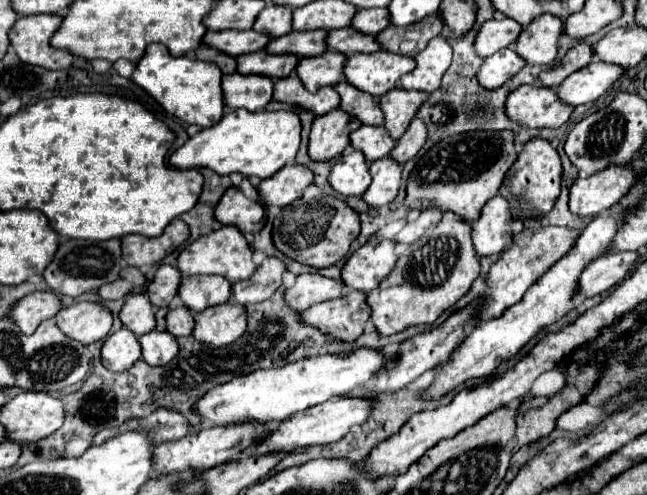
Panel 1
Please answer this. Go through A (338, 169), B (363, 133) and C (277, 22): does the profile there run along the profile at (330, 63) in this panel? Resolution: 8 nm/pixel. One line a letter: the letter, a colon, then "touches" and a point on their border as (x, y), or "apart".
A: apart
B: apart
C: apart

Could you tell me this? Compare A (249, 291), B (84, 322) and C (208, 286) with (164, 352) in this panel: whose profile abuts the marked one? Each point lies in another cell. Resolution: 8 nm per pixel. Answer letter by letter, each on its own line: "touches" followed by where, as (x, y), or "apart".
A: apart
B: apart
C: apart

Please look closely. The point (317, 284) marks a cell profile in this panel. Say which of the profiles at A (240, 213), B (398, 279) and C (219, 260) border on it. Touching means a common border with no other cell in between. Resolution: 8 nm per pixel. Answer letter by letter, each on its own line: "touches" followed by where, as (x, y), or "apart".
A: apart
B: apart
C: apart

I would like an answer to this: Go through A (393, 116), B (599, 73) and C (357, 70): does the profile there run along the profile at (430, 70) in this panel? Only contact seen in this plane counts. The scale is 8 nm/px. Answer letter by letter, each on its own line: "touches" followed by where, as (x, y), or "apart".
A: touches (412, 90)
B: apart
C: touches (407, 72)

